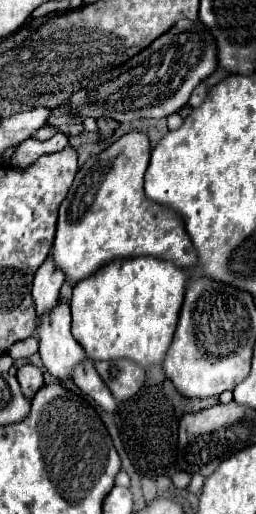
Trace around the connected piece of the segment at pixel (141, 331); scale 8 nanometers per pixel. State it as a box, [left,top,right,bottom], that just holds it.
[72,258,192,368]

